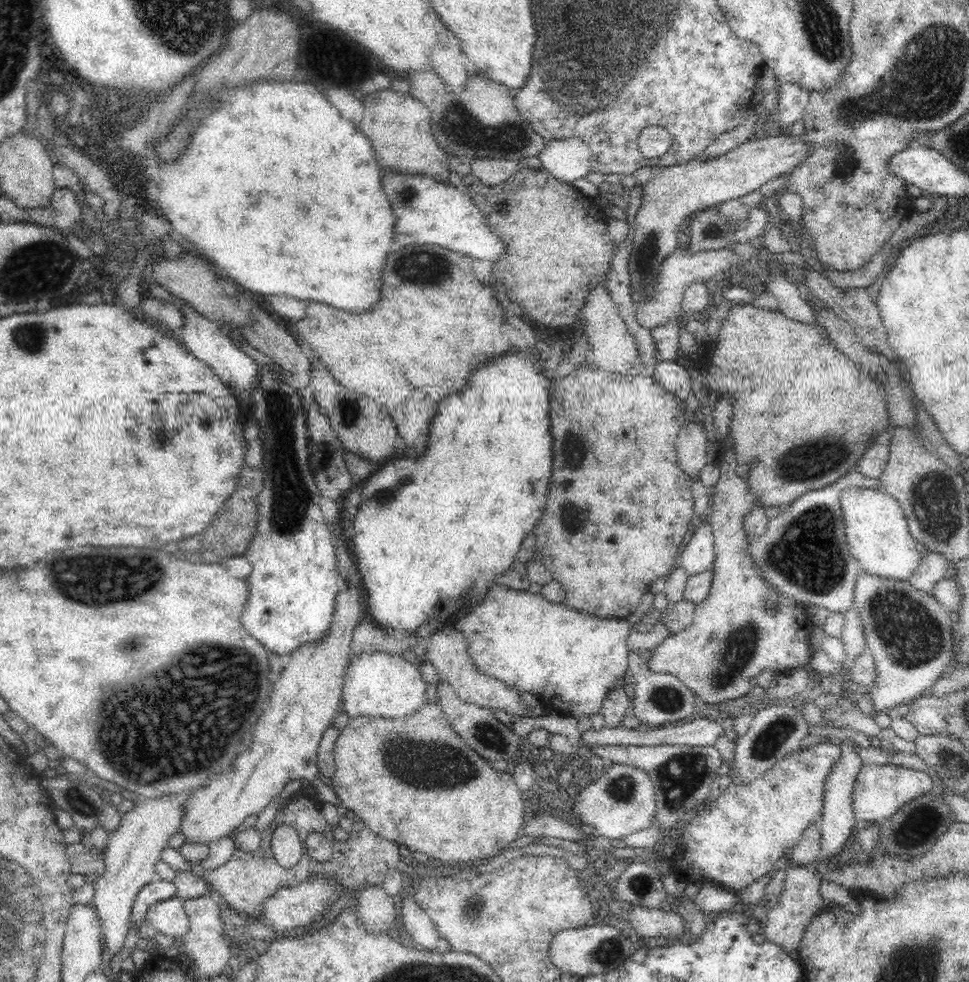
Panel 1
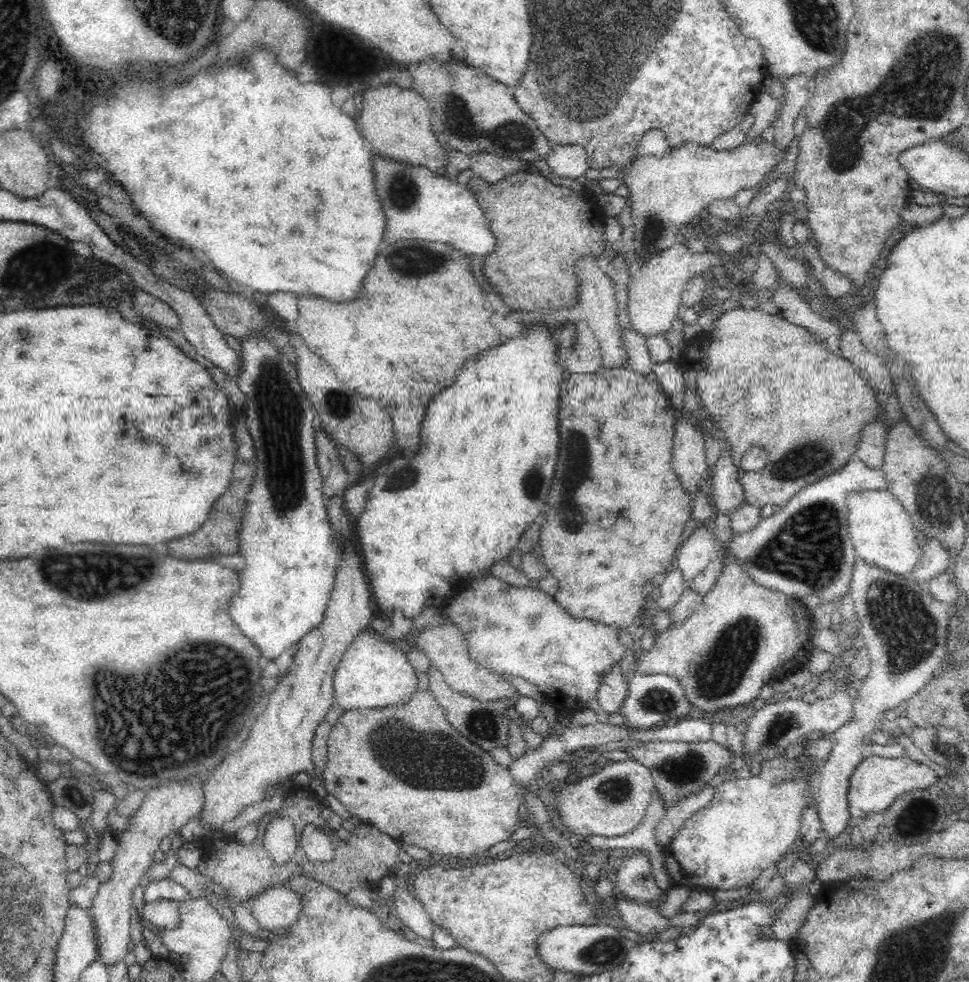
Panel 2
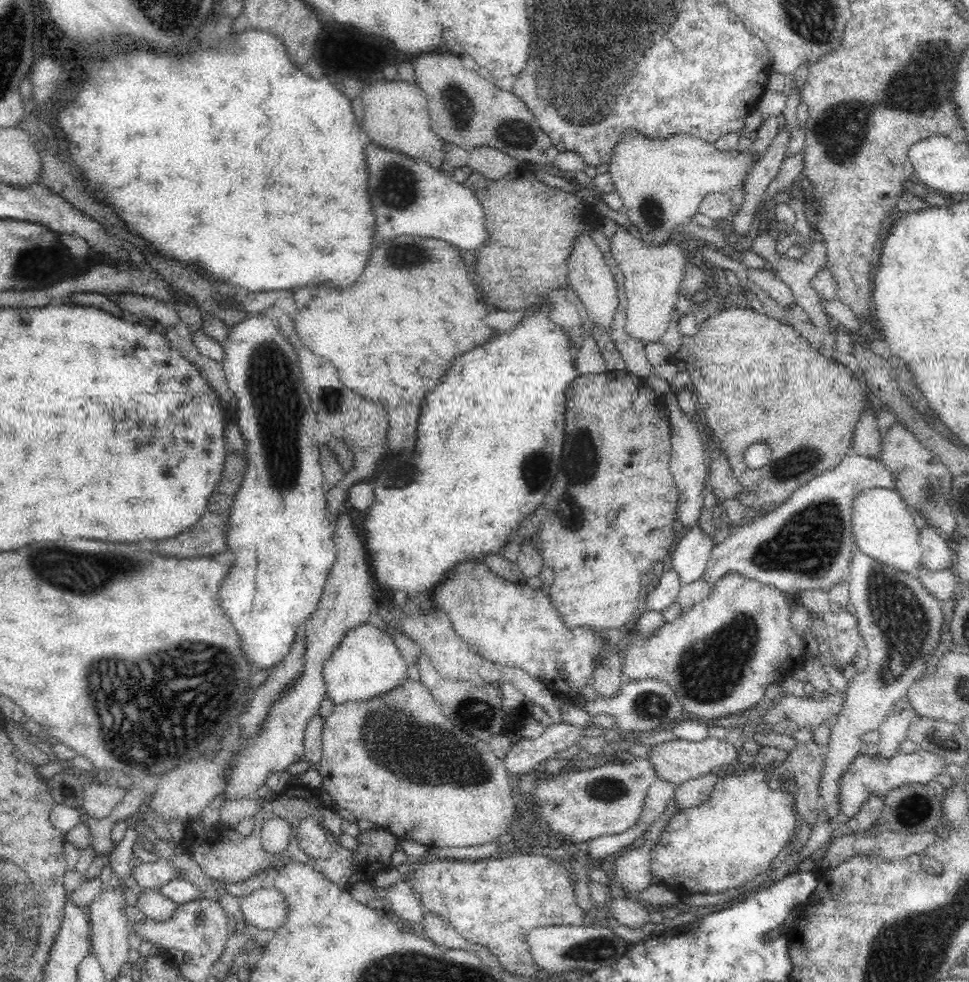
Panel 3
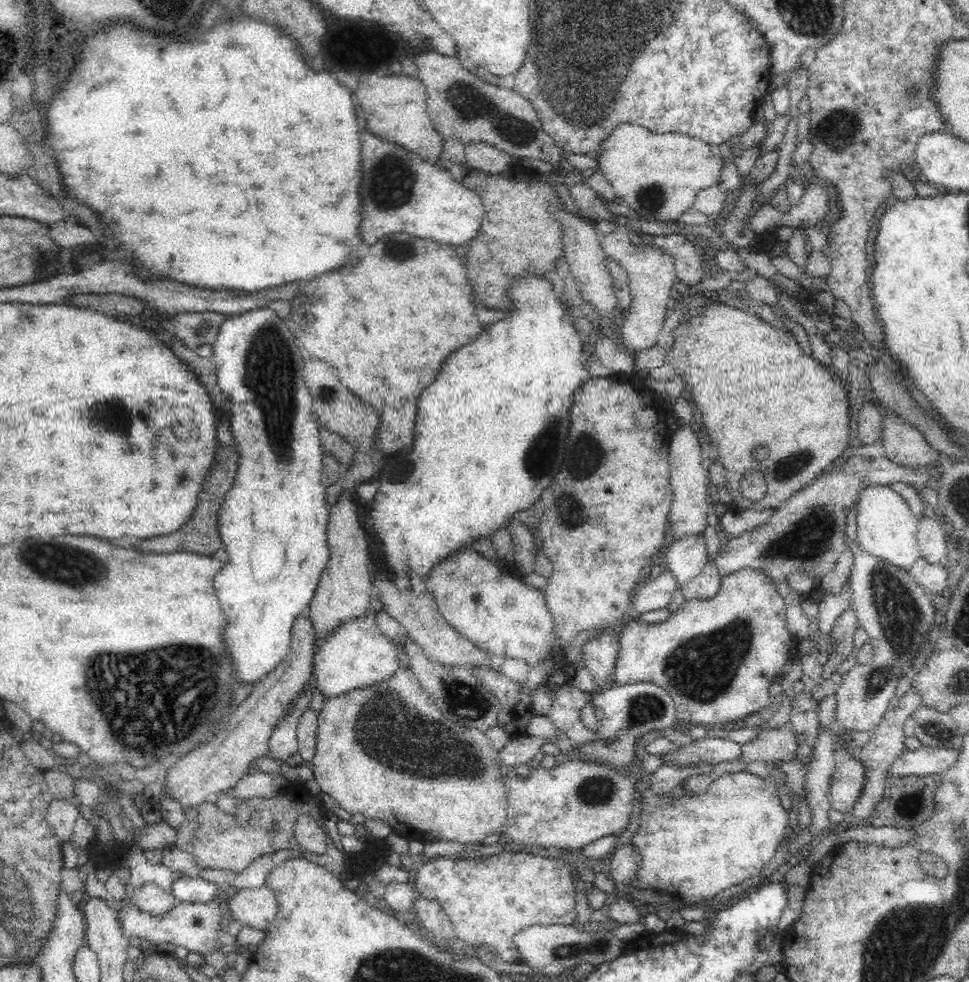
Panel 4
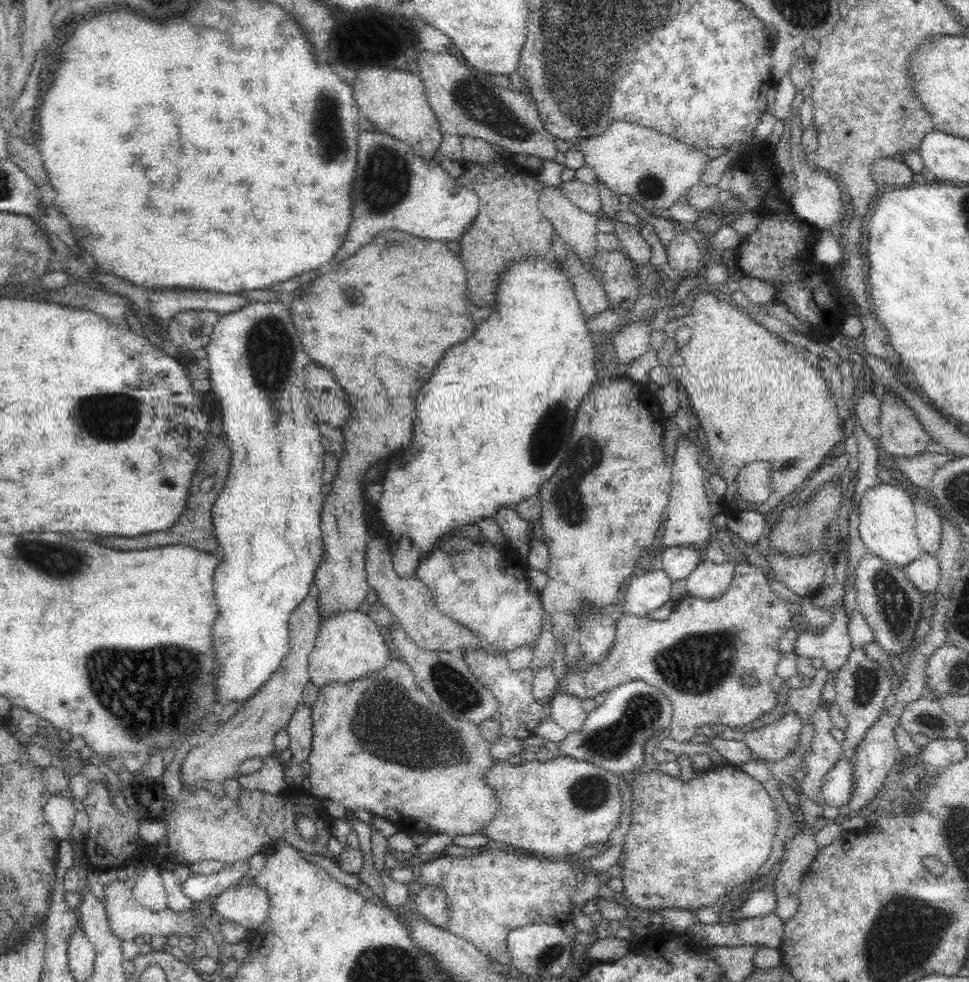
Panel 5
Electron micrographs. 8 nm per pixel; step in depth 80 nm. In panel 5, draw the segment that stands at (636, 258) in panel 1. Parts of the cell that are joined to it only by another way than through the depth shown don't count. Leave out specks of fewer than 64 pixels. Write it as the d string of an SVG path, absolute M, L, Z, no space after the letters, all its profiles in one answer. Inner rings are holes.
M625 120L614 121L601 135L584 139L577 150L584 154L585 164L594 169L597 178L607 184L614 195L628 196L630 202L640 204L650 215L655 215L658 210L664 212L679 201L688 200L691 188L703 183L702 175L712 161L704 149L696 149L674 136L660 134L654 129L640 127Z

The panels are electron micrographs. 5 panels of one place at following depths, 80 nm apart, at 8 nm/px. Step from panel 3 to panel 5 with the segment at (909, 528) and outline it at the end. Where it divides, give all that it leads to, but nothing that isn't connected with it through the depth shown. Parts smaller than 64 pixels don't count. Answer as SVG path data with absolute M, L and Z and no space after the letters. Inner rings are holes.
M884 483L868 488L859 508L859 531L866 552L903 569L917 560L923 550L915 530L915 512L913 500L902 488Z

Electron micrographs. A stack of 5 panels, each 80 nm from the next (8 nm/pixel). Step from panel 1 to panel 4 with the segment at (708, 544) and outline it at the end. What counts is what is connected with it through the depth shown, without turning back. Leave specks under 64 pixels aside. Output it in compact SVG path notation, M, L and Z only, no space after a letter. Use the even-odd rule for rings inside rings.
M702 534L674 541L664 552L664 567L674 574L678 586L700 576L708 563L708 547Z

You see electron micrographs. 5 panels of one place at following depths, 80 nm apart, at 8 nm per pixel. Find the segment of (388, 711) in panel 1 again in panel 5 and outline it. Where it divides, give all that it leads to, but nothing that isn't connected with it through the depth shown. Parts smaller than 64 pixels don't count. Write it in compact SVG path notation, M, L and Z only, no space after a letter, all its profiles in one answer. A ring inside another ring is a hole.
M344 611L326 619L320 626L314 650L309 656L311 682L318 688L334 683L354 683L366 675L387 667L395 655L390 642L369 615L362 611Z

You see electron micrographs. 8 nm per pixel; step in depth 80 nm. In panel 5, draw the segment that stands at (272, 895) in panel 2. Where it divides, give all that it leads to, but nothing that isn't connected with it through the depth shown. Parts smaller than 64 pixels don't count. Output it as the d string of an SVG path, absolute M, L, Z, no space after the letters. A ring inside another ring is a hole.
M239 883L228 887L214 900L220 917L251 929L257 929L267 919L270 907L268 893L256 884Z

